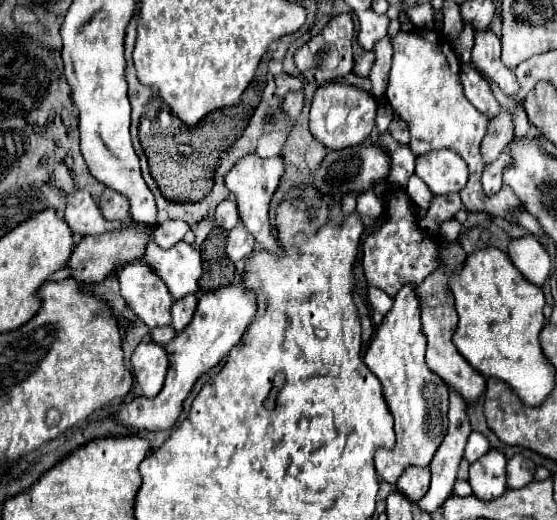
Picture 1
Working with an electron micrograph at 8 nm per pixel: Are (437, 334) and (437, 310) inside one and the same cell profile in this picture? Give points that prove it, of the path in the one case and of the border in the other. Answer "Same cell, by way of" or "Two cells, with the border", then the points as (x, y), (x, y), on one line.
Same cell, by way of (436, 322)

